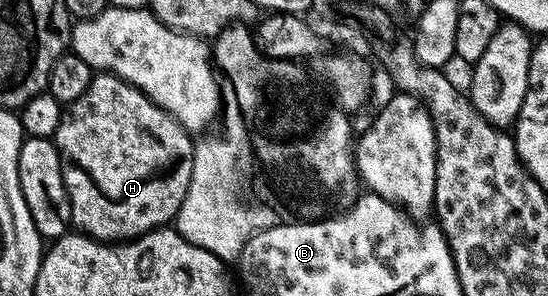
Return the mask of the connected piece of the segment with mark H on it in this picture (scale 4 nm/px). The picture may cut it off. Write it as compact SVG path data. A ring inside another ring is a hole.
M110 73L94 76L87 93L70 104L71 116L54 133L63 164L71 219L80 232L107 241L127 241L170 224L181 209L193 173L192 136L187 128L163 111L136 87Z

